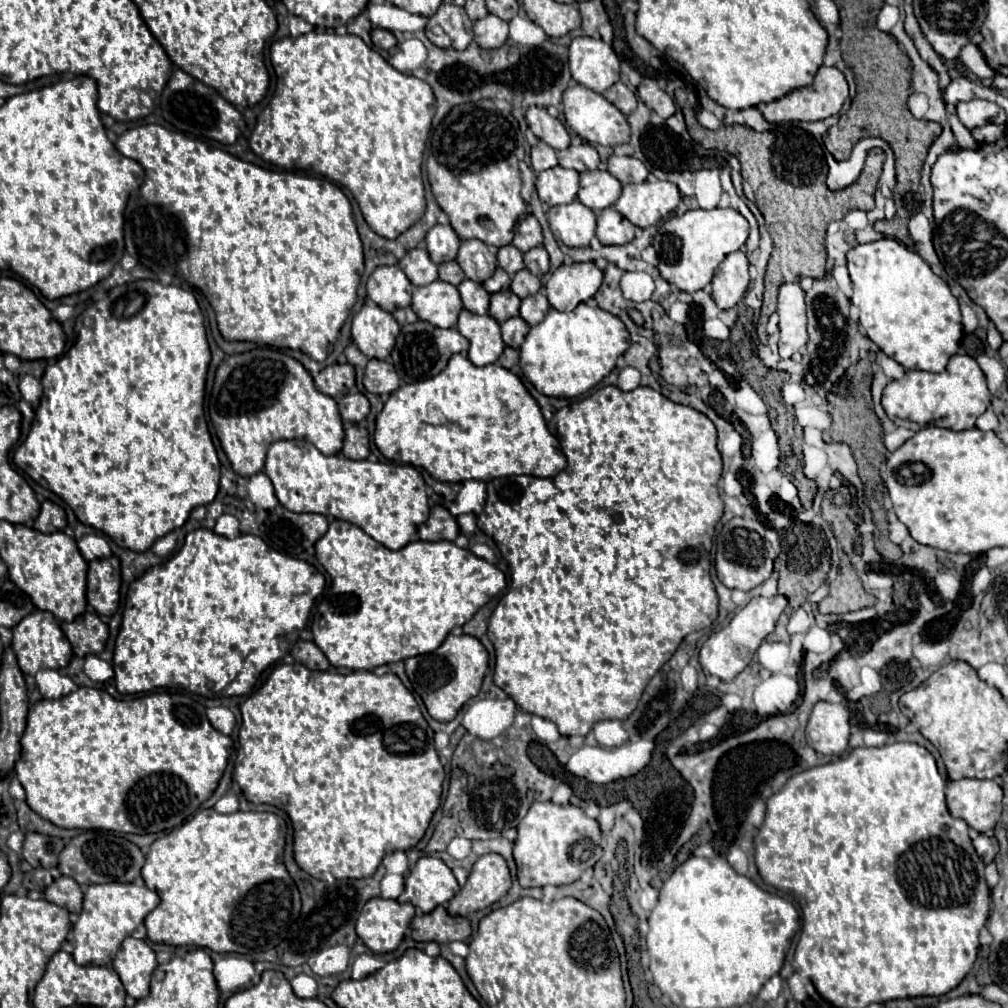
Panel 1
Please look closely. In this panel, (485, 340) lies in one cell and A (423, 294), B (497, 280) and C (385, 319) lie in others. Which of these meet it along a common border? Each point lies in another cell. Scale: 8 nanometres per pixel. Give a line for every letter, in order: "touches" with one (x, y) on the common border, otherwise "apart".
A: touches (458, 317)
B: apart
C: apart

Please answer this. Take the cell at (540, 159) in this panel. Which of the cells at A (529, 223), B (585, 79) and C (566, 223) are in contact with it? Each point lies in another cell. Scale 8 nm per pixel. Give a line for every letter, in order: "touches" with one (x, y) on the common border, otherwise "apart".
A: apart
B: apart
C: apart

